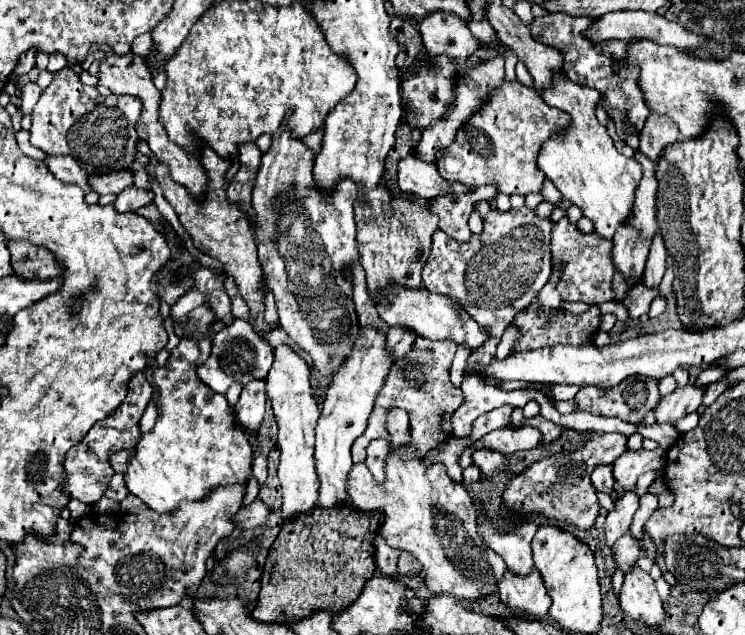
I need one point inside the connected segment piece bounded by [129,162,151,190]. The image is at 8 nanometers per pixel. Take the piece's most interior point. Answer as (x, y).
(141, 179)

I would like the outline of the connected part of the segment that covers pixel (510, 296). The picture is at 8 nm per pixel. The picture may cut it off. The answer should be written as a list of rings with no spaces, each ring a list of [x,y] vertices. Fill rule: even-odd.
[[[523,206],[521,210],[511,208],[509,212],[493,210],[487,214],[487,218],[483,218],[483,224],[485,224],[483,232],[479,236],[473,234],[469,242],[455,242],[443,230],[437,230],[433,234],[433,246],[431,246],[429,260],[423,268],[423,286],[429,292],[445,294],[445,296],[453,298],[455,302],[459,302],[463,306],[463,310],[473,320],[477,320],[477,322],[481,322],[481,326],[489,326],[489,330],[493,330],[493,338],[485,344],[485,350],[479,350],[477,354],[471,352],[467,362],[489,362],[489,358],[495,356],[495,348],[497,348],[505,328],[513,322],[513,318],[521,310],[525,310],[537,298],[537,294],[543,290],[543,286],[551,278],[549,238],[551,238],[553,222],[549,218],[541,220],[535,216],[535,212],[531,208]]]

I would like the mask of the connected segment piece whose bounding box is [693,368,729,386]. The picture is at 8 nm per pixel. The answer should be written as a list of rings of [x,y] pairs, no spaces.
[[[712,368],[704,370],[696,379],[694,386],[708,385],[721,379],[727,372],[728,368]]]

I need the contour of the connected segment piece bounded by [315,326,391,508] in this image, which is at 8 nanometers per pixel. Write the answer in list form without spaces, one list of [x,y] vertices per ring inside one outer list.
[[[365,326],[359,332],[359,340],[355,342],[353,354],[345,360],[329,384],[321,418],[317,422],[317,442],[315,442],[315,468],[319,474],[319,508],[333,508],[345,504],[349,498],[349,472],[351,472],[351,444],[357,436],[365,432],[367,420],[373,412],[373,404],[377,394],[381,392],[385,378],[391,368],[389,352],[385,350],[385,334]]]

